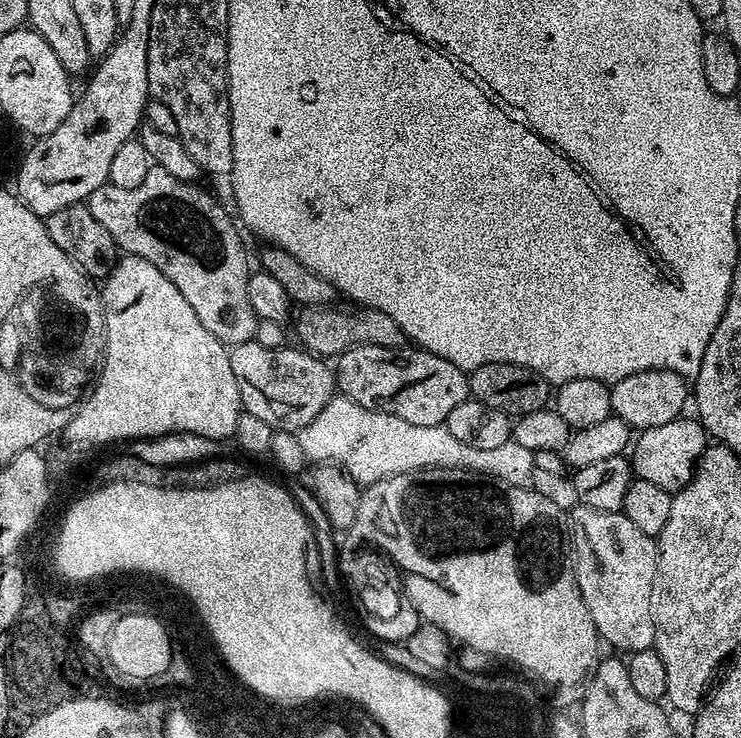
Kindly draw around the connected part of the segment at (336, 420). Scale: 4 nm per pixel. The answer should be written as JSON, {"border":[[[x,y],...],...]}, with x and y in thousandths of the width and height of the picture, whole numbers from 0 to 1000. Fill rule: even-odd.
{"border":[[[453,534],[441,550],[421,572],[402,585],[408,614],[416,626],[428,623],[428,630],[455,630],[470,641],[486,659],[507,656],[522,645],[536,645],[549,640],[567,640],[572,634],[622,634],[636,640],[649,640],[657,645],[672,648],[676,656],[687,656],[695,661],[711,661],[719,654],[718,644],[725,644],[722,615],[710,610],[710,604],[699,604],[694,595],[684,596],[677,604],[665,604],[661,610],[644,610],[641,604],[629,604],[629,599],[618,599],[613,588],[599,575],[586,577],[559,577],[559,572],[543,572],[533,561],[506,558],[502,553],[483,550],[467,535]]]}

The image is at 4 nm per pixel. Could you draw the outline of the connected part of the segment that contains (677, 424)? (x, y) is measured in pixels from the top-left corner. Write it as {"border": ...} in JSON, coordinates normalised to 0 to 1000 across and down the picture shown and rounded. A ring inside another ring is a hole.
{"border":[[[914,566],[893,577],[868,581],[850,607],[854,641],[862,649],[883,653],[883,659],[893,659],[893,664],[908,669],[920,665],[934,652],[934,645],[939,641],[939,627],[958,600],[958,592],[943,568],[923,568]]]}

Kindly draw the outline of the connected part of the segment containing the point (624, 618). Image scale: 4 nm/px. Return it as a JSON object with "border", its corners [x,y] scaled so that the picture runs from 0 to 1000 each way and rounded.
{"border":[[[784,682],[776,687],[769,694],[769,730],[777,755],[777,782],[791,827],[796,827],[796,837],[802,837],[802,848],[810,858],[811,869],[821,871],[822,867],[829,877],[843,878],[848,886],[881,877],[885,870],[880,820],[885,801],[887,733],[861,718],[861,713],[856,713],[856,707],[850,707],[841,692],[802,691]]]}

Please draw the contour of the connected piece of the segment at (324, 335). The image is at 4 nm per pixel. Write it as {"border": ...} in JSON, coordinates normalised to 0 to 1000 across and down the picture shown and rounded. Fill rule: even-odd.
{"border":[[[410,415],[404,419],[405,430],[399,434],[399,455],[416,477],[433,485],[457,484],[470,472],[479,472],[482,466],[503,466],[517,472],[547,470],[548,457],[543,442],[526,431],[526,425],[516,425],[507,417],[490,415],[476,416],[476,423],[468,423],[460,415],[439,415],[421,417]]]}

